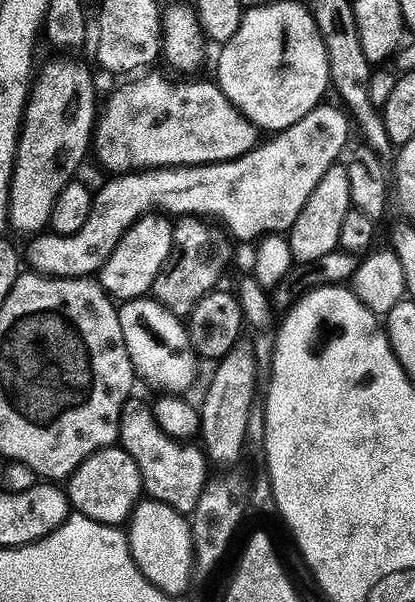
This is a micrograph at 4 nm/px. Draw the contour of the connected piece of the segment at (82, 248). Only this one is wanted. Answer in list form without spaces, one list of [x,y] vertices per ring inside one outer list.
[[[330,103],[318,105],[312,113],[305,115],[305,119],[301,119],[301,123],[293,123],[293,127],[289,127],[284,133],[272,136],[268,140],[271,141],[268,145],[260,144],[252,153],[247,153],[236,161],[226,161],[220,165],[195,165],[181,169],[136,171],[132,174],[116,176],[104,187],[103,193],[94,194],[93,211],[85,222],[85,227],[81,227],[77,235],[62,237],[47,231],[36,236],[32,240],[35,242],[28,247],[27,253],[25,249],[26,264],[28,261],[31,264],[28,266],[34,272],[42,273],[45,277],[94,278],[102,273],[105,263],[109,263],[113,251],[121,243],[124,235],[139,220],[156,211],[171,219],[184,217],[210,219],[222,226],[236,242],[255,243],[260,237],[266,237],[269,233],[290,234],[298,226],[299,217],[305,211],[313,191],[317,191],[321,179],[325,179],[327,172],[340,164],[342,157],[339,156],[342,155],[343,148],[351,137],[351,129],[353,133],[352,118],[338,104],[335,105]]]

